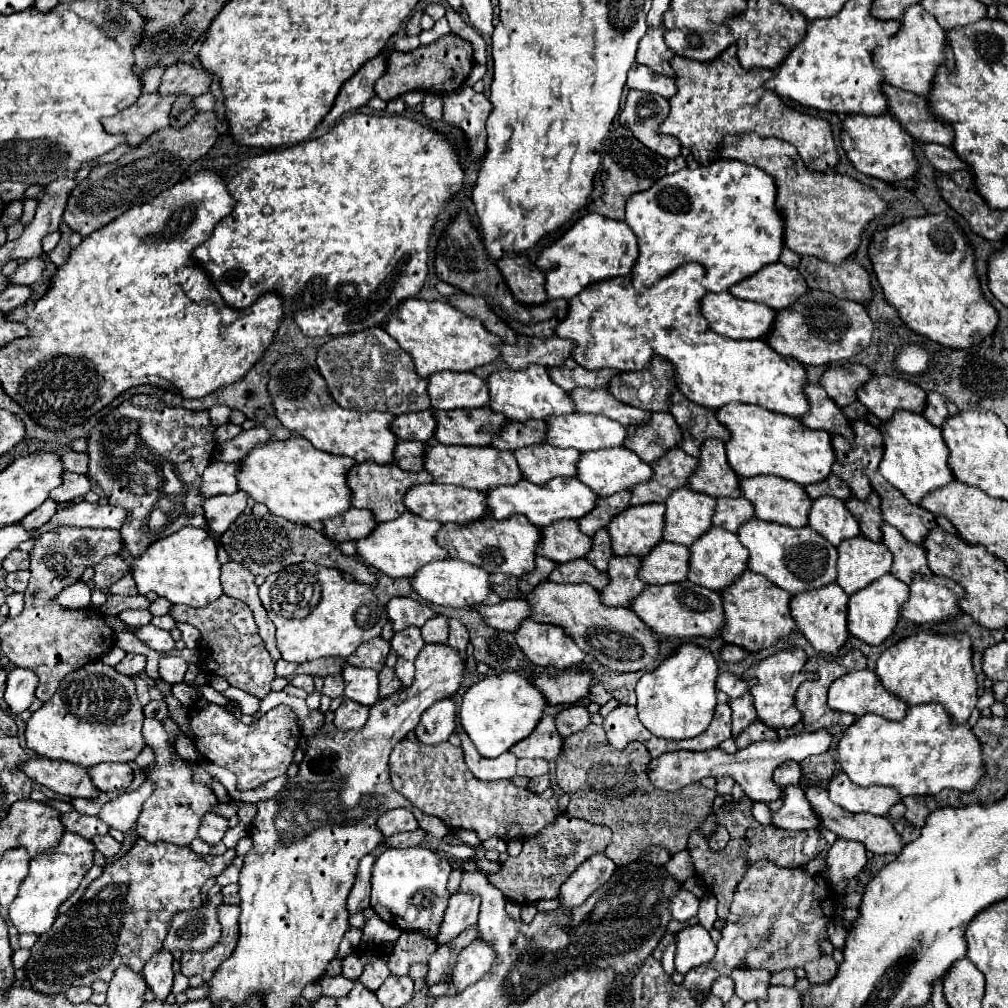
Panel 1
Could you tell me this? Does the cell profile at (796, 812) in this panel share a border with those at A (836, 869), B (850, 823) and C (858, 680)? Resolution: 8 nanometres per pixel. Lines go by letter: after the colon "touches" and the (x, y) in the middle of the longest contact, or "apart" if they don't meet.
A: apart
B: touches (810, 805)
C: apart

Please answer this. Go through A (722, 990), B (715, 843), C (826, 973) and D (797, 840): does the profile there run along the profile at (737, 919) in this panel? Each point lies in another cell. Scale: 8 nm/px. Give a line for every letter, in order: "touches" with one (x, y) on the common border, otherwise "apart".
A: touches (717, 978)
B: apart
C: touches (812, 960)
D: touches (748, 868)

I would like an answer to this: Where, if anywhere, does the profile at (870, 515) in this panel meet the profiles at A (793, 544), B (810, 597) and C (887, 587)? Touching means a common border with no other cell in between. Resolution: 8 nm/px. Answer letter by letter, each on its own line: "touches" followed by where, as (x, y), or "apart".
A: apart
B: apart
C: apart

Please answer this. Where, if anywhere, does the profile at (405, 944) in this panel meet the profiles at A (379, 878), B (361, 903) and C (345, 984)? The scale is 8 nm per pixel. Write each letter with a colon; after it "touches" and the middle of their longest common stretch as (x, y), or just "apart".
A: touches (419, 931)
B: apart
C: apart

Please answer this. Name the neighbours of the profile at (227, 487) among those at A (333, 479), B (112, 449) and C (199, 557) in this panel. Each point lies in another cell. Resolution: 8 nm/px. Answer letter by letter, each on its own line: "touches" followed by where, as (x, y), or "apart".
A: touches (237, 475)
B: touches (201, 479)
C: apart

